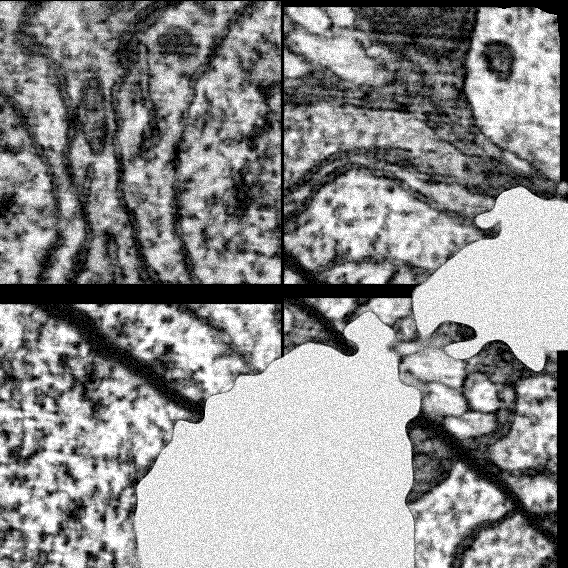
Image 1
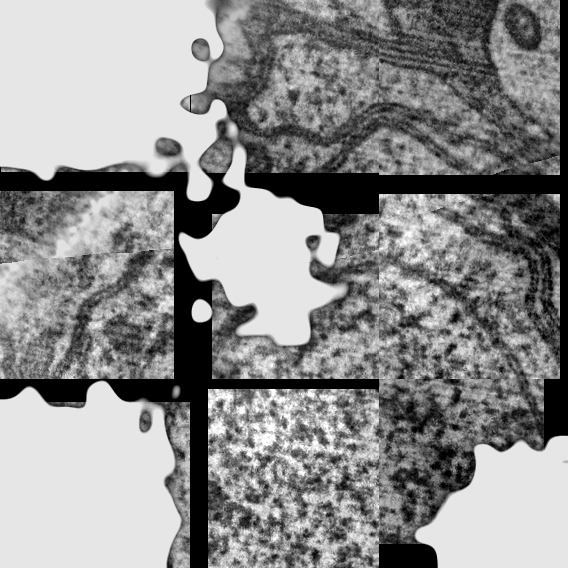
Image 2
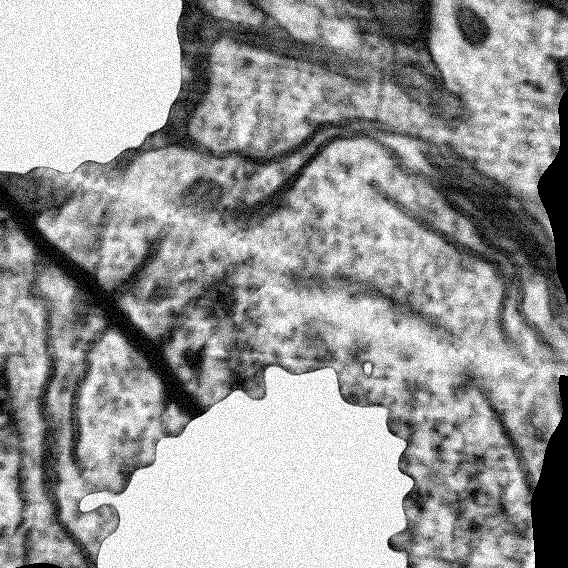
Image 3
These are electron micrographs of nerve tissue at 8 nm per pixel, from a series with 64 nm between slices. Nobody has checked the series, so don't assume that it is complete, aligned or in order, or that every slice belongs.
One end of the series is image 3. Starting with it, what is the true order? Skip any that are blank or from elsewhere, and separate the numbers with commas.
3, 2, 1

